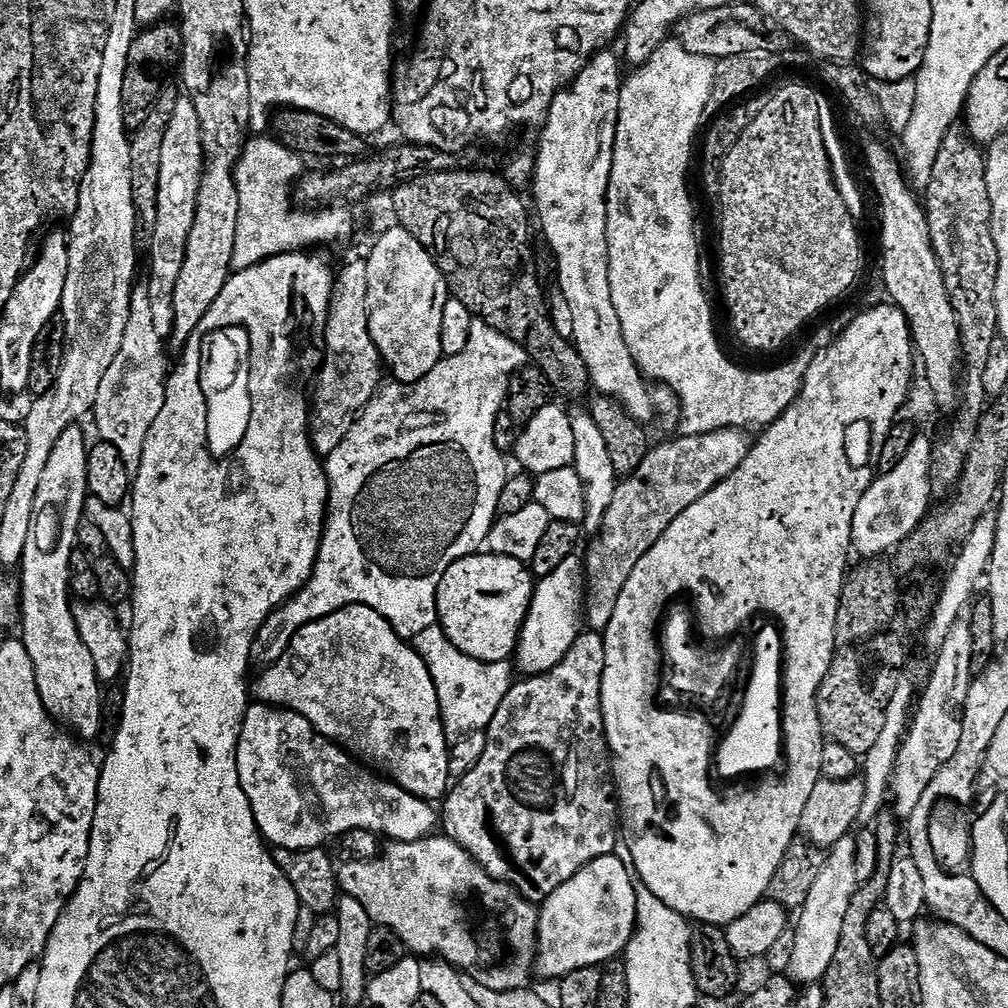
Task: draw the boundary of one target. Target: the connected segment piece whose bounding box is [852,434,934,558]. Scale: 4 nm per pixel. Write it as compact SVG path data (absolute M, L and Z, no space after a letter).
M917 434L914 442L910 442L906 458L902 458L894 470L873 479L862 502L858 502L858 510L854 510L852 546L857 553L861 552L861 557L883 557L891 553L928 515L928 503L934 500L930 478L933 447L933 441L928 441L924 434Z

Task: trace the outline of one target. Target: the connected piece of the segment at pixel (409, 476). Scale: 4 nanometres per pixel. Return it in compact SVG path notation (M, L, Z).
M476 330L473 331L472 341L466 346L466 350L462 350L462 354L441 359L440 364L434 366L434 370L430 370L430 374L426 374L424 380L419 380L407 390L398 390L397 385L392 382L385 383L381 387L374 399L366 405L363 414L357 418L350 434L346 434L342 446L338 446L338 450L334 450L334 454L326 457L328 515L324 522L324 537L320 543L320 554L316 559L312 576L308 579L308 585L301 592L297 592L287 604L273 612L272 617L261 626L252 647L252 659L257 665L259 663L264 664L263 666L276 664L284 657L284 652L292 643L292 639L306 625L318 622L343 608L349 608L351 604L370 606L370 610L382 614L386 618L386 622L390 622L394 631L403 640L409 642L415 641L416 636L422 634L422 630L438 623L436 591L446 574L446 570L450 570L450 566L454 566L454 562L458 562L462 558L477 555L485 547L492 525L498 519L496 514L498 498L506 486L510 469L504 465L505 453L500 452L498 446L494 446L494 422L498 418L498 414L505 411L508 384L512 381L513 373L521 367L522 361L520 359L525 359L525 356L524 349L519 348L513 340L507 340L505 336L491 330Z

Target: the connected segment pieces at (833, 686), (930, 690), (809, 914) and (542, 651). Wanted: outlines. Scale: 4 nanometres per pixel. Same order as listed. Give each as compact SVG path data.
M890 635L875 636L863 646L841 651L833 659L830 670L816 695L818 718L820 725L824 727L825 737L833 744L846 746L846 750L850 750L857 758L863 758L870 750L870 746L874 746L878 734L882 734L882 726L886 723L884 711L890 706L894 690L902 679L900 671L904 668L904 648Z
M971 615L960 616L958 622L954 622L954 630L950 630L950 638L946 638L944 645L935 653L936 665L928 676L928 685L919 693L914 715L904 739L900 741L890 789L890 804L896 807L897 817L907 818L919 813L921 804L929 795L930 782L934 782L938 770L954 758L954 750L958 750L958 742L962 742L964 707L974 679L972 664L976 660L971 625Z
M843 836L827 853L822 874L818 874L814 887L810 889L810 898L806 898L804 907L799 909L800 921L794 924L797 936L794 955L791 956L787 975L801 986L823 981L830 970L830 962L834 962L834 953L842 938L842 922L846 922L846 910L850 910L852 896L858 887L854 874L855 853L856 836Z
M574 555L566 558L566 562L562 562L562 566L554 570L554 574L546 574L535 581L532 604L528 607L524 629L520 631L520 640L516 644L515 667L519 671L521 668L525 677L554 670L554 666L558 666L562 658L566 658L570 646L574 646L574 642L580 637L585 612L586 564L579 555Z

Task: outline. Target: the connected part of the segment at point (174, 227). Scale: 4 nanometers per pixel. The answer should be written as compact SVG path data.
M181 94L174 106L174 114L166 126L166 138L162 138L162 174L158 178L158 222L150 251L152 251L152 277L146 280L150 311L154 314L154 331L161 338L171 337L174 310L172 295L174 282L178 282L178 273L186 254L186 242L190 226L194 226L196 195L200 185L200 175L204 172L204 147L200 137L198 110L187 94Z

